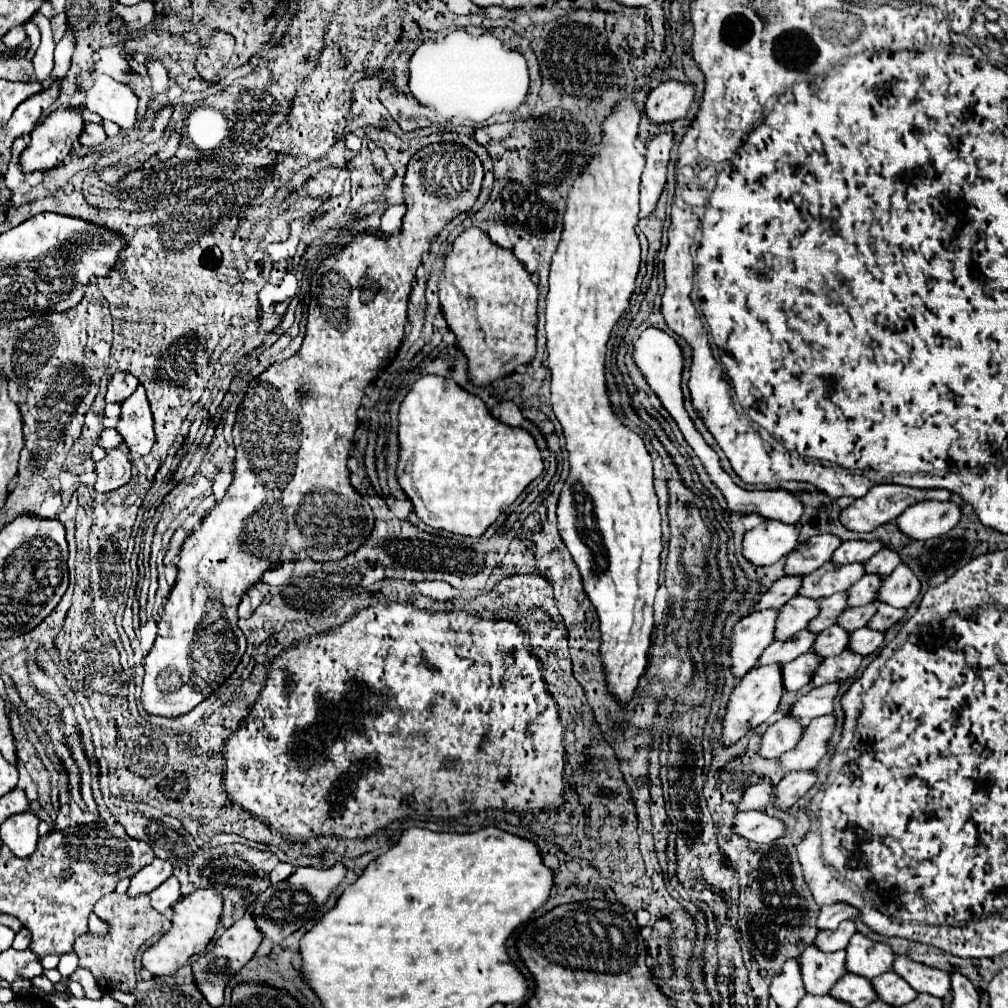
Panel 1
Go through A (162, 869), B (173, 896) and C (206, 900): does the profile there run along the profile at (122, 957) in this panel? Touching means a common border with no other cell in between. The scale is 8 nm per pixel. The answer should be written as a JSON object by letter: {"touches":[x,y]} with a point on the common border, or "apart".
{"A":{"touches":[135,897]},"B":{"touches":[152,906]},"C":{"touches":[164,931]}}

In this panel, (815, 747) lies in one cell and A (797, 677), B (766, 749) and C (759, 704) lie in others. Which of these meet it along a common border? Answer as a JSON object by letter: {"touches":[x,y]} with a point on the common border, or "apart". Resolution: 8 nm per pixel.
{"A":"apart","B":{"touches":[795,744]},"C":"apart"}

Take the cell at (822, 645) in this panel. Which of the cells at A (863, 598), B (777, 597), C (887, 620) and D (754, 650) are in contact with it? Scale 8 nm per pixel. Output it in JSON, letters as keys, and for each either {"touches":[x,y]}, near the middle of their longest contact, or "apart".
{"A":"apart","B":"apart","C":"apart","D":"apart"}

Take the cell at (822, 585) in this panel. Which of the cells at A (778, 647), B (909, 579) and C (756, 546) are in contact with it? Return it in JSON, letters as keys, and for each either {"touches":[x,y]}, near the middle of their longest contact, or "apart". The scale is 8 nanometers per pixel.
{"A":"apart","B":"apart","C":"apart"}

